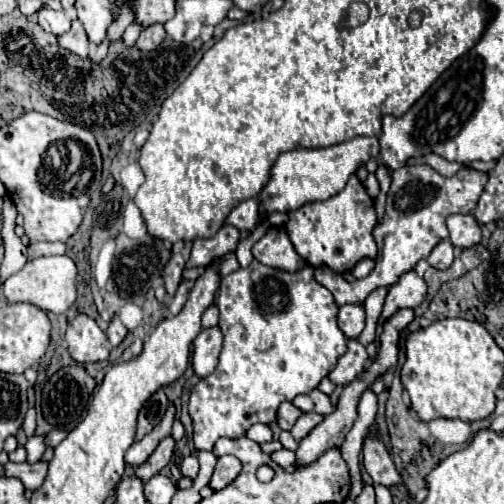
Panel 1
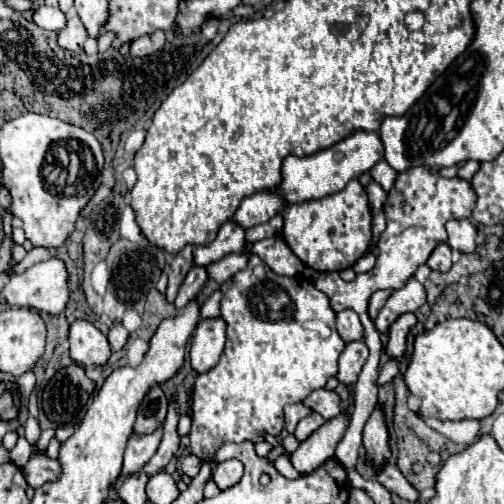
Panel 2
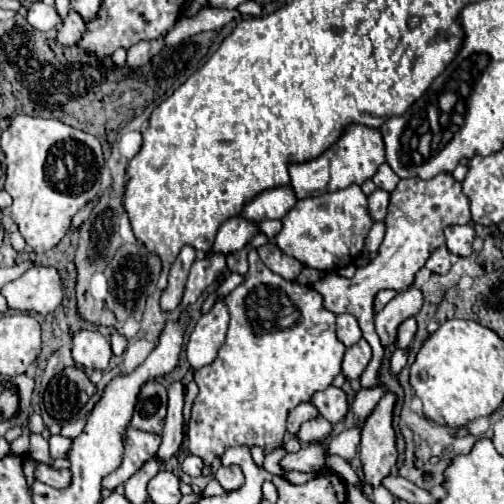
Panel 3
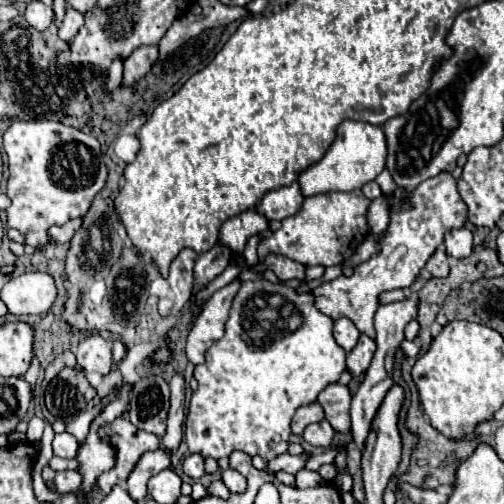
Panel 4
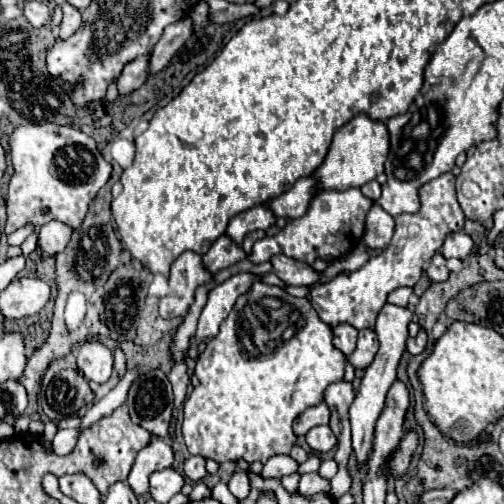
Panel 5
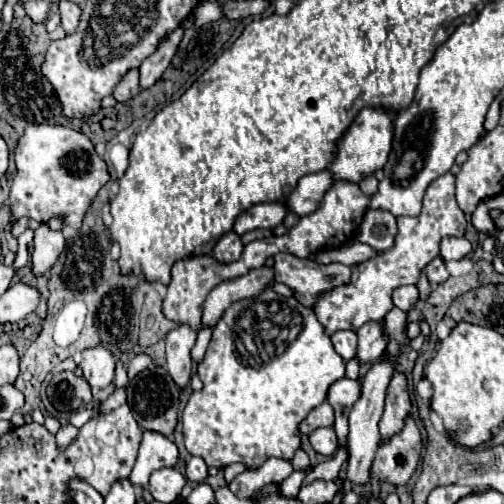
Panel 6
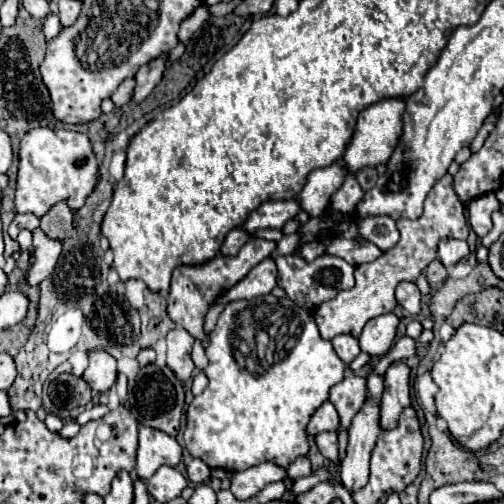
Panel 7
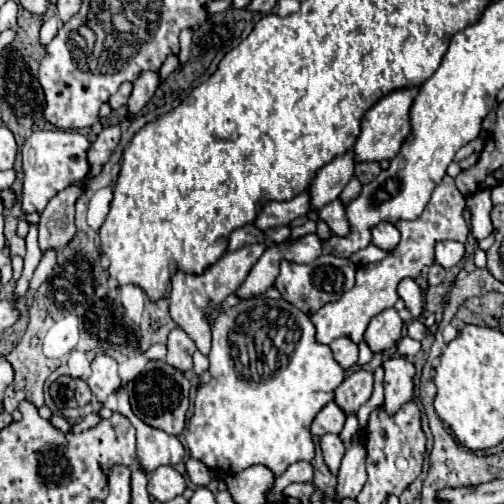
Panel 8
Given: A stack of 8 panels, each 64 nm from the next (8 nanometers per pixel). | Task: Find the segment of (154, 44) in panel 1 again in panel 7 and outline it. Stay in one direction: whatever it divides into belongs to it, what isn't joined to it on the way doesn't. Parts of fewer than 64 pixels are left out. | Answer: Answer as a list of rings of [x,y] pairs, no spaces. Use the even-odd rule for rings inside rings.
[[[124,80],[124,82],[118,86],[118,90],[110,96],[116,108],[120,108],[120,106],[124,106],[124,104],[128,104],[128,102],[130,102],[132,92],[134,92],[134,86],[136,86],[136,84],[134,84],[134,80]]]

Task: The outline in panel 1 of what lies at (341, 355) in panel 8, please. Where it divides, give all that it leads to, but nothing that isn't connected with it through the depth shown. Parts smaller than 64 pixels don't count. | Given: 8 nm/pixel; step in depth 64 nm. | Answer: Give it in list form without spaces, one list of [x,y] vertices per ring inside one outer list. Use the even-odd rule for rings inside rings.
[[[346,304],[338,312],[338,328],[346,338],[358,338],[364,330],[364,308]]]

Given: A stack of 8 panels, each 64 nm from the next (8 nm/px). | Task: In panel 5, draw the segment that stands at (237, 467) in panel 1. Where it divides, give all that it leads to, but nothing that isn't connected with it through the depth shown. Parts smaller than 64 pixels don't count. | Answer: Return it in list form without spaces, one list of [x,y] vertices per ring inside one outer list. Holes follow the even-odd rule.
[[[234,472],[232,478],[228,480],[228,488],[236,498],[244,498],[250,492],[250,476],[246,472]]]

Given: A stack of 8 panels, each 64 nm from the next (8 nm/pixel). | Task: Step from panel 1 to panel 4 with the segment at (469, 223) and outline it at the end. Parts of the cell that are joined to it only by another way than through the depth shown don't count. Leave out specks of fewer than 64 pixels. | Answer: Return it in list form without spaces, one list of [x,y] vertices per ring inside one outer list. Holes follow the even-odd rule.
[[[466,228],[446,232],[446,254],[452,258],[466,258],[472,254],[472,232]]]

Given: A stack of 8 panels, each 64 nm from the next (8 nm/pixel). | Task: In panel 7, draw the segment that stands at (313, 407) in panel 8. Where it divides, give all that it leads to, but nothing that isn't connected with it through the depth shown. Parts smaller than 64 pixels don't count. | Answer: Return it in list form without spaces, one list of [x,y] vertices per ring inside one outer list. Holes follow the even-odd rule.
[[[272,294],[230,302],[220,314],[216,328],[210,332],[206,356],[208,368],[204,372],[210,382],[204,392],[194,396],[190,402],[184,428],[184,444],[194,458],[200,458],[210,468],[240,472],[262,462],[288,468],[296,458],[308,456],[308,420],[312,418],[312,412],[316,412],[316,408],[328,400],[330,388],[346,374],[346,366],[336,356],[332,344],[320,338],[312,314],[296,306],[292,300],[276,298]],[[246,344],[250,344],[250,364],[246,360],[236,360],[236,354],[240,354],[240,348],[246,348]]]

